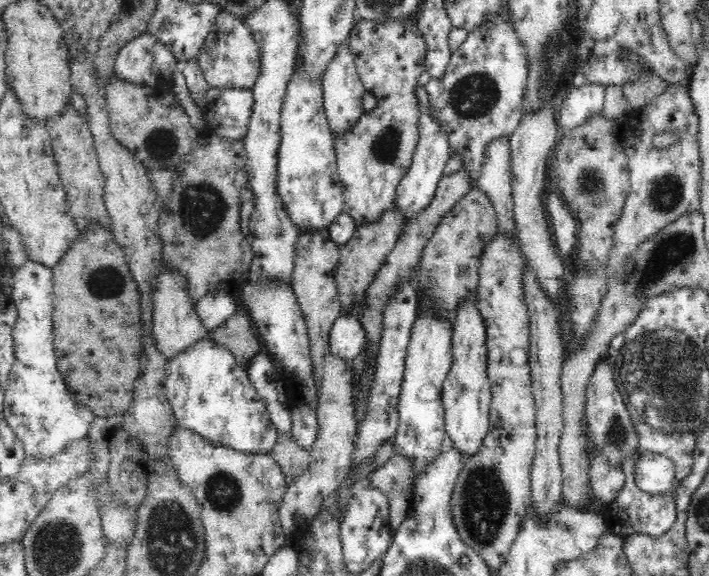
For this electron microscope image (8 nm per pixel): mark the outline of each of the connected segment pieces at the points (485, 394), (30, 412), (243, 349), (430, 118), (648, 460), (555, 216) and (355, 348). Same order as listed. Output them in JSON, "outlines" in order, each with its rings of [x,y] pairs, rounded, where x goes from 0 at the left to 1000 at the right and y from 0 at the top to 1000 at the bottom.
{"outlines":[[[[664,516],[649,523],[638,559],[636,587],[639,627],[622,674],[622,696],[628,712],[628,745],[654,797],[669,792],[690,745],[690,708],[694,691],[687,655],[685,568],[683,554]]],[[[41,451],[20,476],[17,503],[10,512],[24,531],[25,552],[17,573],[21,627],[13,649],[4,717],[11,738],[32,767],[37,790],[83,790],[100,767],[124,755],[138,722],[127,707],[104,693],[80,637],[75,594],[75,469]]],[[[341,535],[333,536],[316,563],[295,575],[293,585],[327,609],[333,627],[344,639],[348,639],[351,625],[367,611],[362,575],[350,540]]],[[[595,174],[592,191],[595,191],[595,201],[592,201],[591,247],[584,260],[578,292],[561,321],[556,351],[564,363],[564,370],[570,373],[571,385],[606,354],[609,342],[615,337],[618,318],[626,304],[626,292],[636,273],[635,243],[625,220],[615,210],[615,189],[606,182],[606,175]]],[[[907,785],[897,802],[897,840],[908,856],[935,859],[951,844],[953,830],[949,800],[928,786]]],[[[781,335],[773,340],[770,358],[777,373],[779,399],[781,399],[780,420],[784,420],[784,438],[791,446],[798,446],[812,438],[815,427],[814,398],[815,385],[807,375],[795,351]]],[[[481,545],[464,580],[464,602],[471,618],[496,630],[518,597],[516,578],[501,547]]]]}

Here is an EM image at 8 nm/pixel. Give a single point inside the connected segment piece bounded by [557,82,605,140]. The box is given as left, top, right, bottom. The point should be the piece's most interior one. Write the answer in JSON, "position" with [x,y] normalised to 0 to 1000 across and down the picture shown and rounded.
{"position":[821,177]}

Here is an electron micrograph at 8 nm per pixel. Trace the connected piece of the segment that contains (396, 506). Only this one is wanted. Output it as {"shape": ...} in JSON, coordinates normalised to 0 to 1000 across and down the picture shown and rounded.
{"shape":[[[561,785],[528,821],[522,821],[522,845],[542,856],[550,872],[549,917],[554,931],[578,889],[583,828],[583,800]]]}

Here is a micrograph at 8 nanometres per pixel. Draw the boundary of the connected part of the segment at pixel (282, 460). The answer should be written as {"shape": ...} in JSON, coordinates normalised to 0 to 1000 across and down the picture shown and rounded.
{"shape":[[[394,750],[389,771],[378,786],[396,809],[406,840],[437,811],[439,786],[417,771],[410,752]]]}

